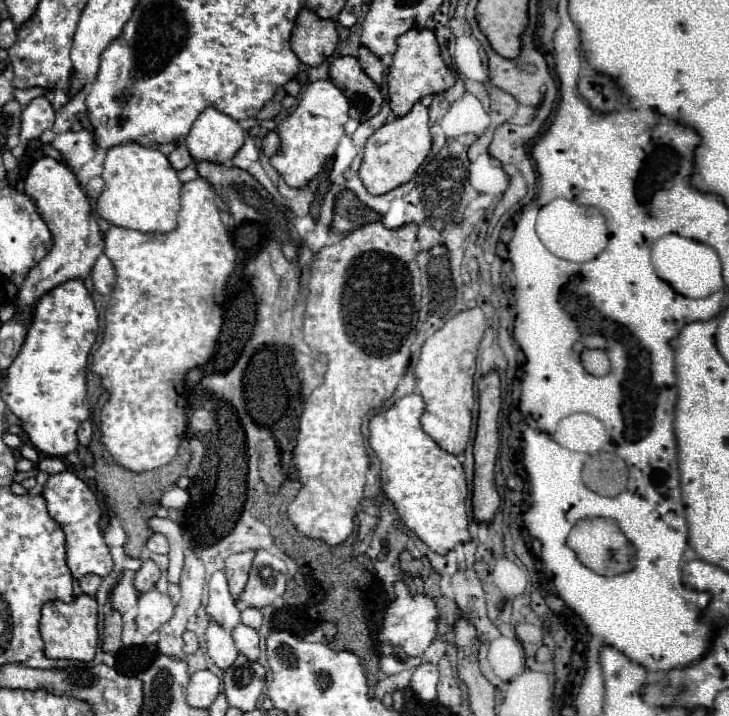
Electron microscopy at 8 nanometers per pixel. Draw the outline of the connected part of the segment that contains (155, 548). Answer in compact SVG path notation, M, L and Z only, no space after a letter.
M153 533L153 535L147 539L145 547L147 547L151 553L169 553L167 539L165 539L165 535L161 535L161 533Z

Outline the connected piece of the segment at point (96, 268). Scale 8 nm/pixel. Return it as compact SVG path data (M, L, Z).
M101 255L95 265L93 265L93 271L91 271L91 277L93 277L93 285L95 289L101 293L101 295L109 295L111 289L113 289L113 283L115 283L115 269L111 265L111 261Z

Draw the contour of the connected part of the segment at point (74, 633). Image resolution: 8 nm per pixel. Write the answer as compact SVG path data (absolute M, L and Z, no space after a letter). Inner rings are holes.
M77 595L71 603L51 601L41 607L39 633L45 643L45 655L51 659L91 661L97 649L97 603L91 595Z

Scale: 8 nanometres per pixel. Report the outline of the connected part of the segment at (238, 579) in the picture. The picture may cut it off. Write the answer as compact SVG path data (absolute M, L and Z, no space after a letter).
M243 551L243 553L233 553L225 559L225 575L227 575L227 583L233 599L239 599L247 583L253 557L255 557L255 551Z

